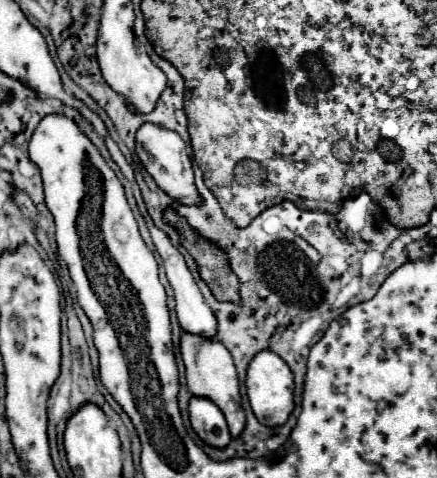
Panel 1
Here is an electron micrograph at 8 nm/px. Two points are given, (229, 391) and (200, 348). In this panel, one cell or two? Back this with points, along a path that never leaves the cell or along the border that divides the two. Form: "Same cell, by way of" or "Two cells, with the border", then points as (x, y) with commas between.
Same cell, by way of (208, 371)

